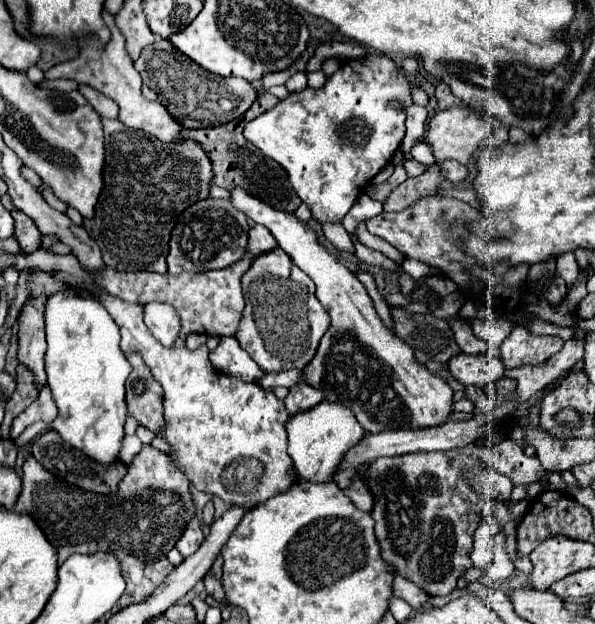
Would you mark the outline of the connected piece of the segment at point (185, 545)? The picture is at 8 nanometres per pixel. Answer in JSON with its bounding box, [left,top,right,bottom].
[175,518,203,558]

